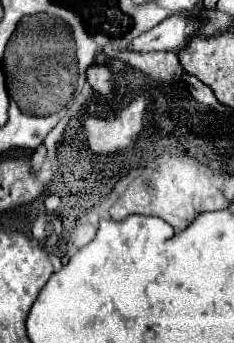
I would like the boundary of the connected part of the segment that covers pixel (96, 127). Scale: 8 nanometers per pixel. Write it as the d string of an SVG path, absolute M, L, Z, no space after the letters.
M137 97L113 119L101 119L95 115L83 117L85 139L91 151L99 155L99 153L113 153L127 145L133 145L133 141L137 139L139 131L145 125L145 107L147 101L143 97Z

